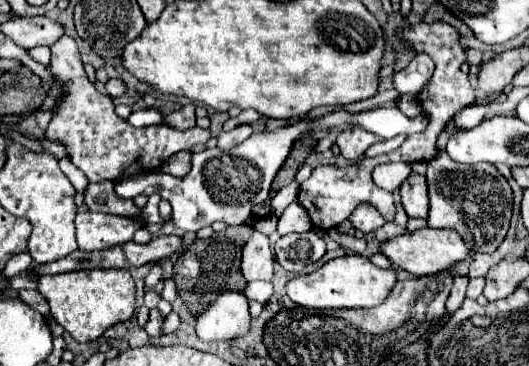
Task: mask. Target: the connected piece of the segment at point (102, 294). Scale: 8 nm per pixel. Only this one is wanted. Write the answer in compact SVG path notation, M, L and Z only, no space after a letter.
M78 270L38 278L38 292L50 304L54 320L70 332L76 342L92 342L106 328L126 322L134 314L134 280L122 270Z

